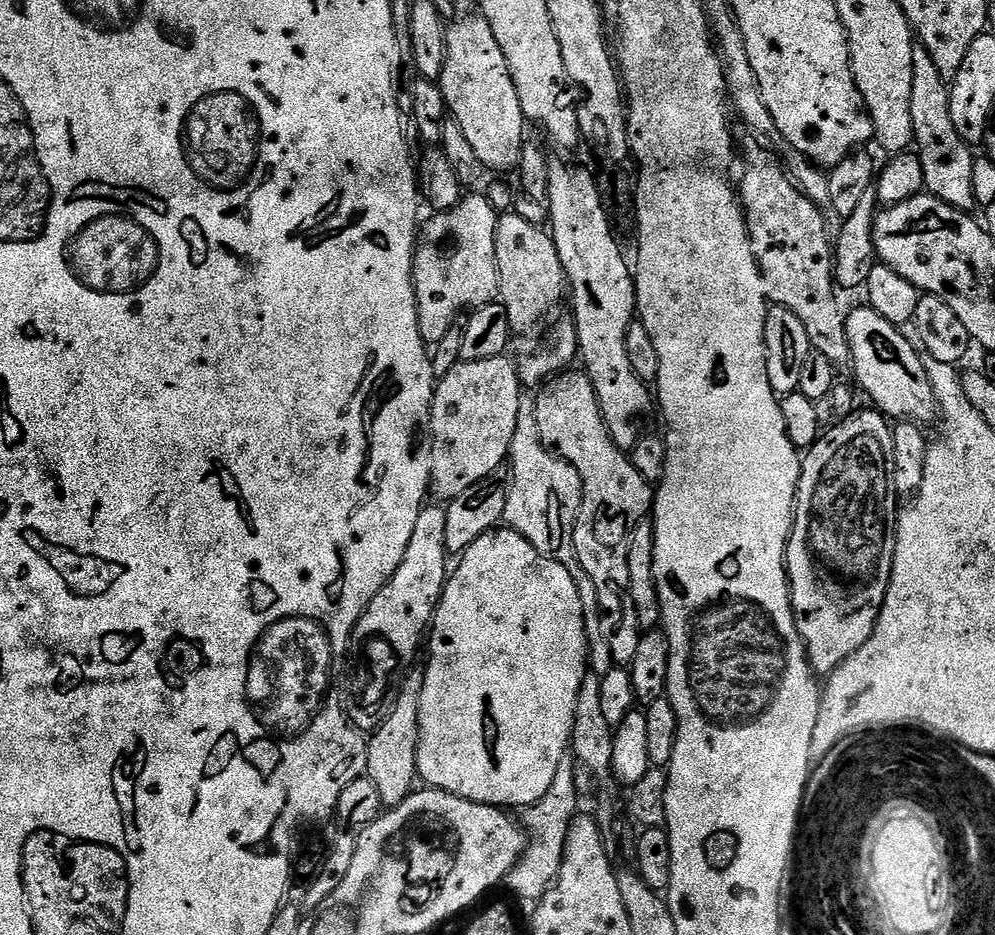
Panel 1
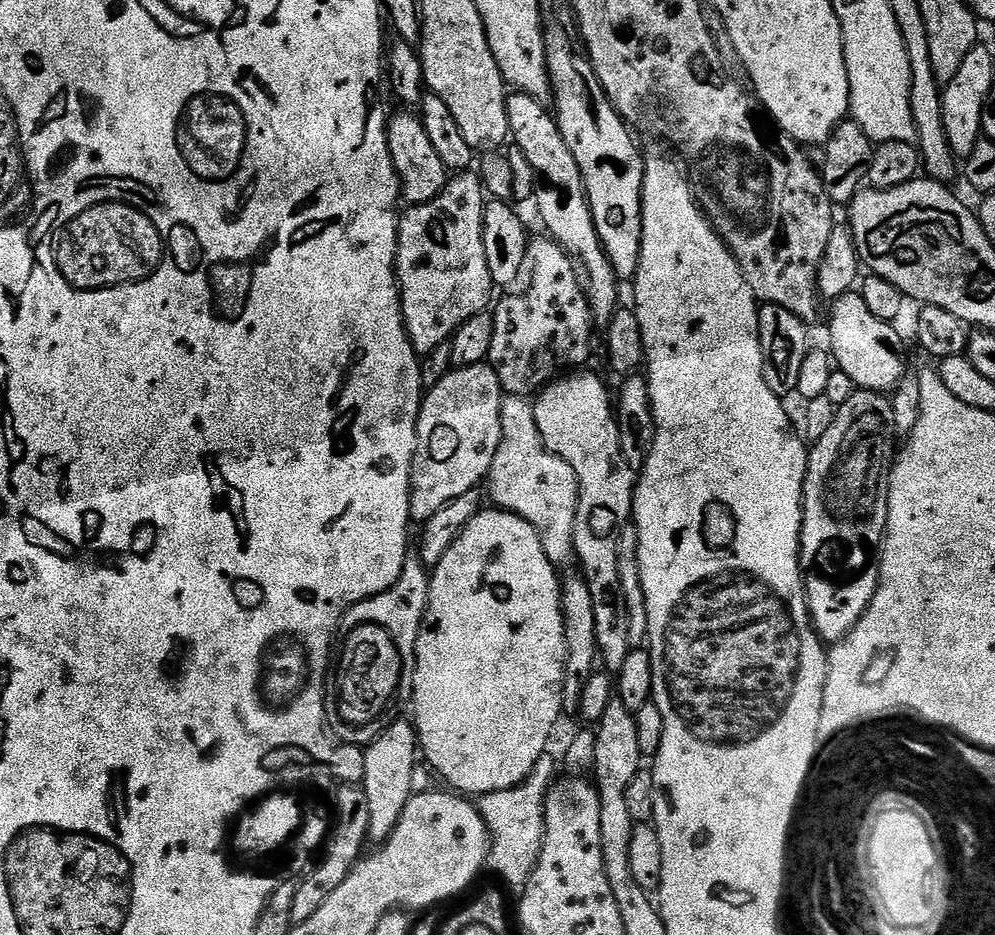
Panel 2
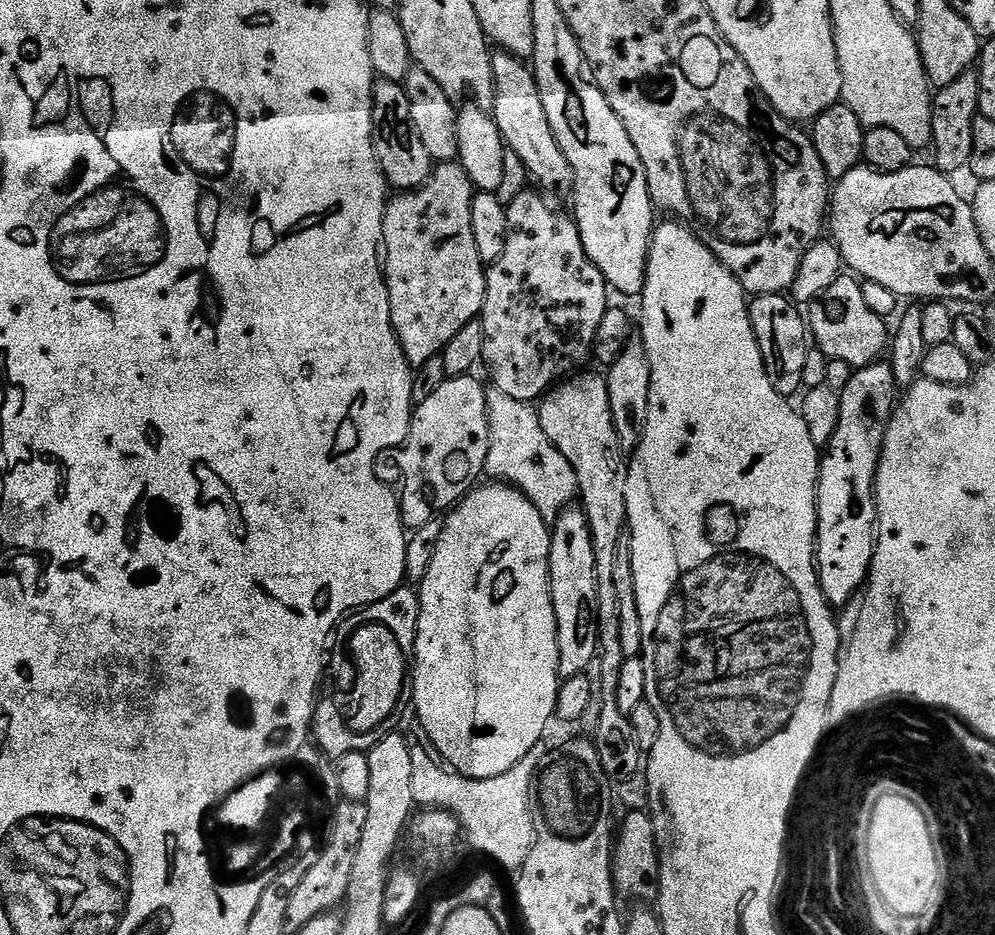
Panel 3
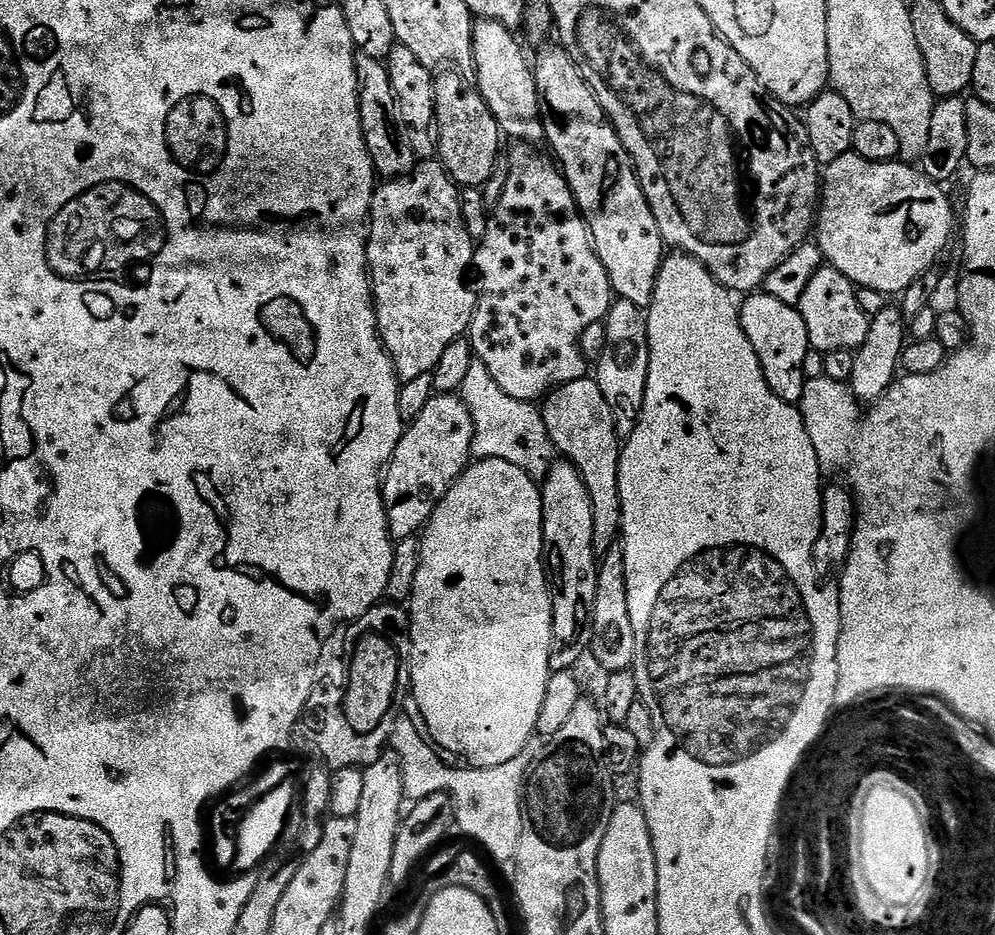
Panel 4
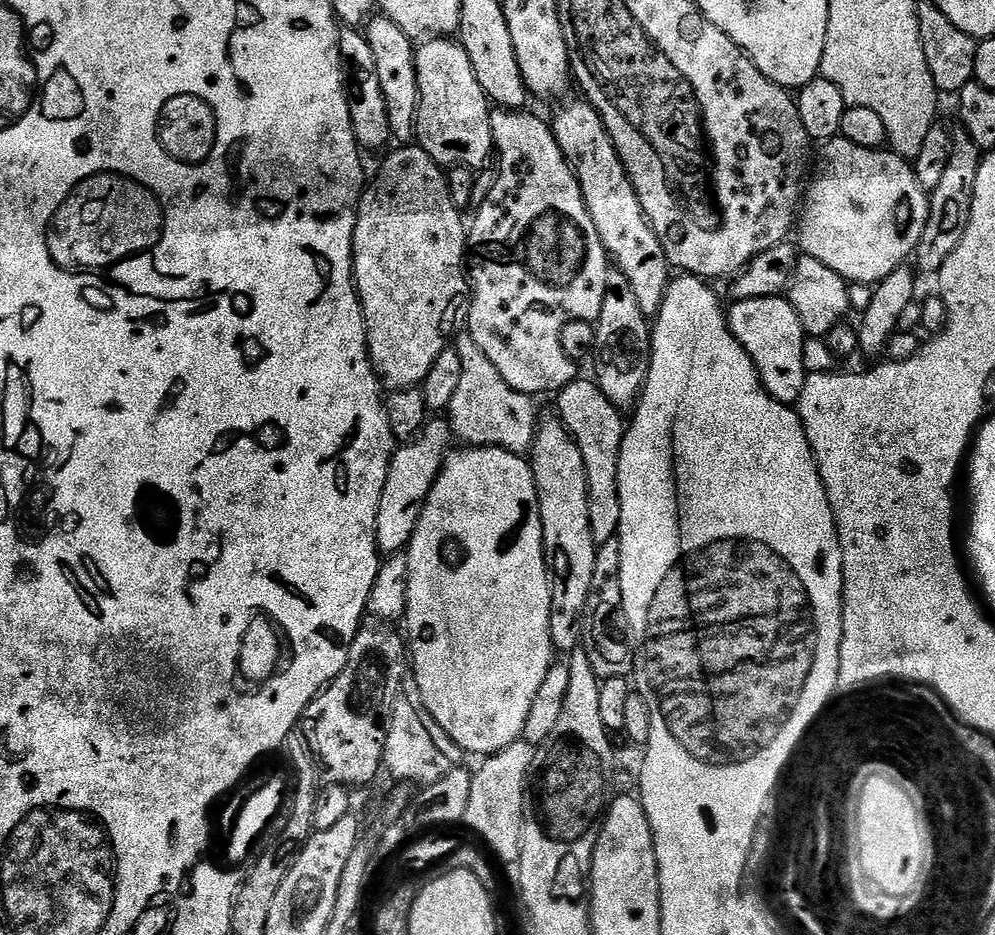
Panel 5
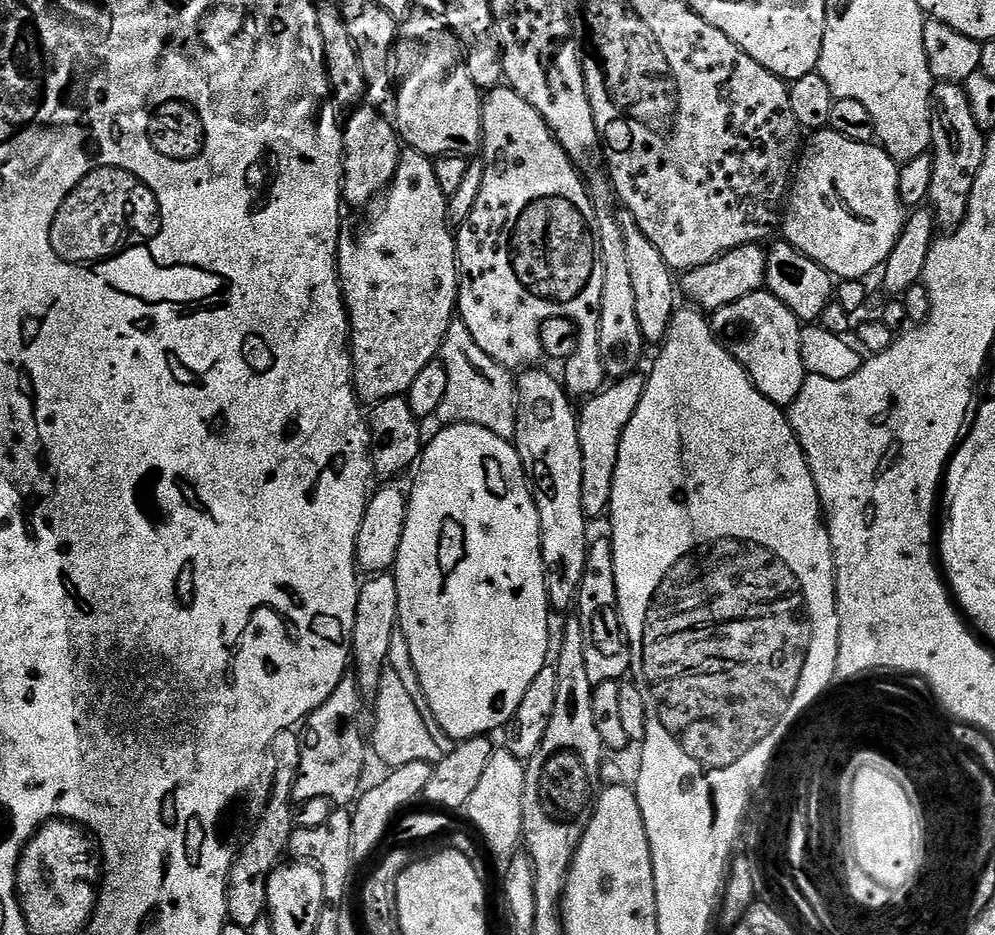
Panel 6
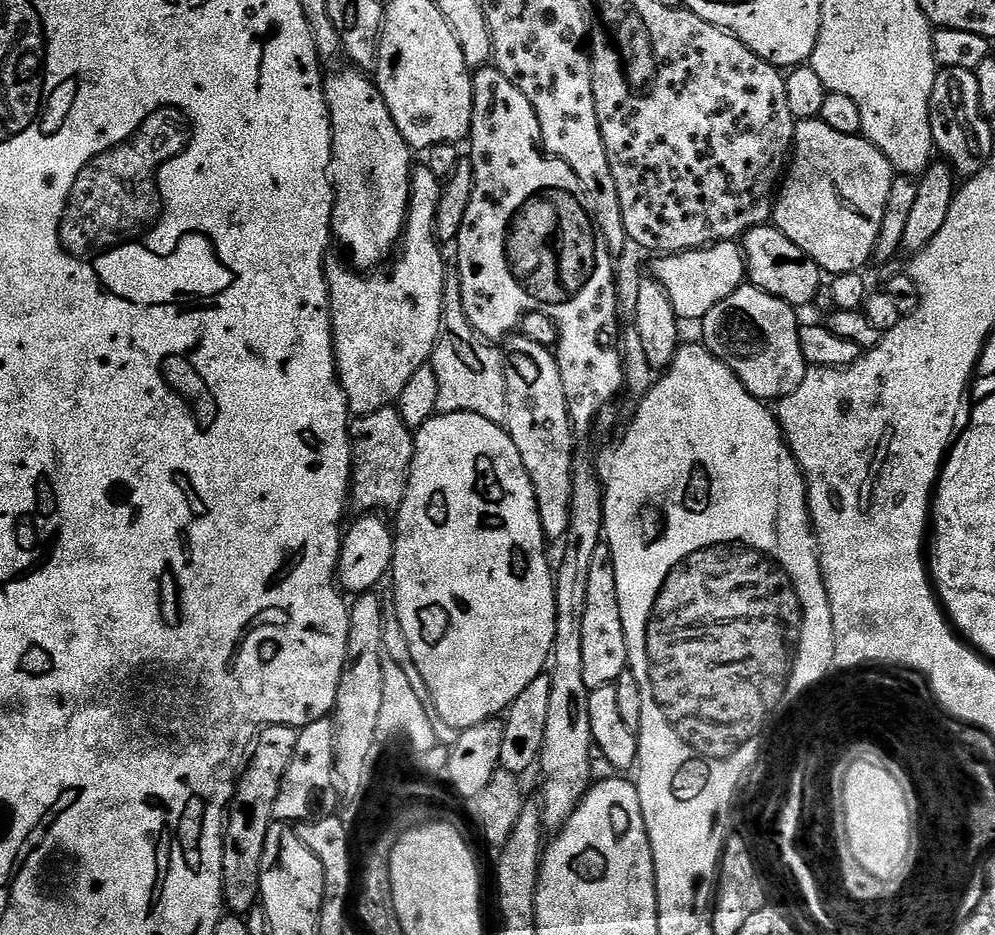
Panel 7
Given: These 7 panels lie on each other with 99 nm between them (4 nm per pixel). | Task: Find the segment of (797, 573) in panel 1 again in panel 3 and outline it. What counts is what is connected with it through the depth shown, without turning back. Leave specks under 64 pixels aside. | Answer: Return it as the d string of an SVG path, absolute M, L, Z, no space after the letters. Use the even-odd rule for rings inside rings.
M881 358L875 364L868 364L865 368L855 369L850 382L846 383L845 388L840 390L838 395L840 398L840 417L836 423L834 434L828 440L820 457L820 477L816 483L816 577L820 580L822 594L836 610L843 609L849 604L852 597L863 587L864 579L868 576L870 562L872 561L872 549L876 538L876 467L880 464L880 452L884 448L884 435L888 429L888 423L898 404L898 385L892 373L891 363L887 359Z

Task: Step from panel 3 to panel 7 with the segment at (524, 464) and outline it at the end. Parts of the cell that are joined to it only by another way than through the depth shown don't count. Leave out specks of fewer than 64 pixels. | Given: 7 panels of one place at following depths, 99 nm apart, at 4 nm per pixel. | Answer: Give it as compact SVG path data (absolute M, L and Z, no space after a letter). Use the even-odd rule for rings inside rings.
M448 286L444 289L444 313L436 345L430 357L432 373L436 375L438 394L436 412L469 412L482 414L490 422L503 425L506 418L506 380L504 362L491 343L476 335L464 313L459 291Z

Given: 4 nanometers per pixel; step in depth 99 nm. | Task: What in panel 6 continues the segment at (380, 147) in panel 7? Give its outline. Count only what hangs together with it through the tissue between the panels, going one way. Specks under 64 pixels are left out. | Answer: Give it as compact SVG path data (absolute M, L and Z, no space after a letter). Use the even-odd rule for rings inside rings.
M360 106L343 125L344 129L344 187L342 200L345 205L371 205L372 201L388 187L400 161L402 141L393 121L367 106Z

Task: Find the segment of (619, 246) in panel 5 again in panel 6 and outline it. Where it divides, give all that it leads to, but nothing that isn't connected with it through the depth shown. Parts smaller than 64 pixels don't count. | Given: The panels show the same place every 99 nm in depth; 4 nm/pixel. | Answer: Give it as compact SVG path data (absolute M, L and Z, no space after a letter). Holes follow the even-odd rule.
M628 211L619 213L620 225L624 227L624 241L626 242L626 255L630 261L630 275L634 285L634 299L638 309L638 326L642 330L645 341L649 345L659 346L668 336L668 327L672 324L672 317L678 311L676 292L678 296L678 280L666 258L658 254L658 246L638 230L634 218Z

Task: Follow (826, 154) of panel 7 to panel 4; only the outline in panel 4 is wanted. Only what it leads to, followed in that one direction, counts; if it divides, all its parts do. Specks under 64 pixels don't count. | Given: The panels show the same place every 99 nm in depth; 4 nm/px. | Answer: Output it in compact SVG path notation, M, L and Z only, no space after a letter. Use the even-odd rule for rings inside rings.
M851 151L842 154L842 158L834 158L834 162L826 165L822 172L822 191L818 201L818 219L814 224L814 240L820 245L820 252L825 261L831 267L844 275L857 288L869 288L878 290L885 294L902 294L914 283L919 276L926 275L927 272L933 271L937 267L936 259L943 254L948 248L948 243L952 240L952 231L957 231L958 216L952 213L952 204L948 201L948 196L943 192L941 185L937 181L931 180L924 175L919 167L913 166L908 162L870 162L862 158L857 152Z

